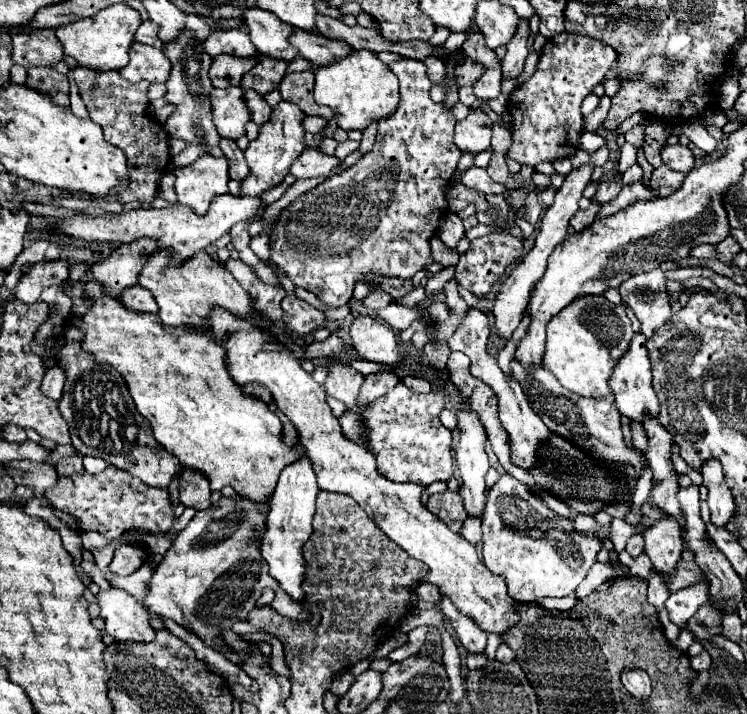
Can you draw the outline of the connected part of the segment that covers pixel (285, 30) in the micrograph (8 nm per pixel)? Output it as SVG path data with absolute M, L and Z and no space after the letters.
M258 6L246 8L244 26L250 34L252 44L256 46L256 50L260 54L272 56L272 58L282 58L286 62L290 62L292 58L298 56L298 52L286 42L294 28L290 24L282 24L278 20L278 16L274 16L272 12L266 12Z

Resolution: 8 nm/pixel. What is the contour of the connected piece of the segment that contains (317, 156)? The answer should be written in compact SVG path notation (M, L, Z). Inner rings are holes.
M306 148L292 164L290 172L294 174L294 178L318 178L318 176L330 176L338 168L340 160L336 156L328 156L318 148Z

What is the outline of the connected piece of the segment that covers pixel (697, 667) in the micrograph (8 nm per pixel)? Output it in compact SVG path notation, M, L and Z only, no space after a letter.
M705 650L698 656L690 658L690 665L697 672L708 671L711 667L711 663L711 657Z

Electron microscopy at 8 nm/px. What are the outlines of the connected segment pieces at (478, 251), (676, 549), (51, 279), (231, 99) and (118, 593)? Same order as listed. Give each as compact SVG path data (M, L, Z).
M500 232L500 236L494 236L494 238L500 238L500 242L496 244L496 240L494 240L494 244L491 244L488 235L472 240L469 249L460 255L460 262L456 264L456 272L454 272L456 282L476 296L488 294L490 286L504 274L506 266L524 254L524 246L518 238L514 238L506 232Z
M664 512L664 516L642 534L642 538L644 538L644 552L650 556L654 570L672 572L684 548L680 538L680 524L676 522L676 518Z
M42 260L30 266L26 274L20 276L18 286L16 286L16 296L20 302L34 304L40 300L40 294L44 288L62 284L68 278L68 268L70 264L66 260Z
M240 86L232 88L214 88L210 92L212 102L212 120L220 136L240 138L244 136L244 124L250 120L244 100L240 100Z
M100 590L96 594L96 602L100 606L100 618L104 620L106 634L114 636L116 640L154 640L154 630L146 610L126 590Z

